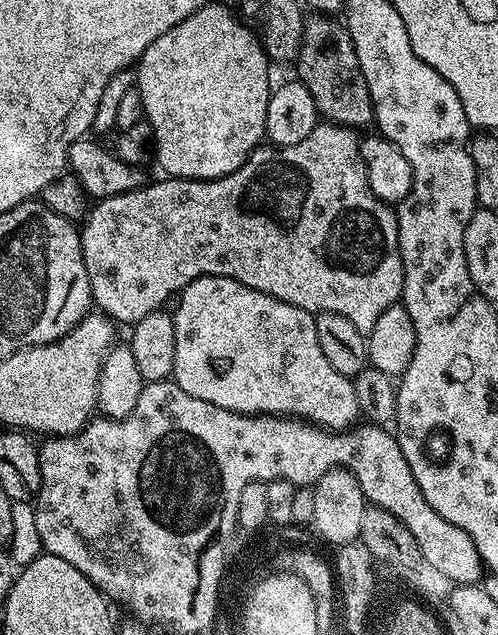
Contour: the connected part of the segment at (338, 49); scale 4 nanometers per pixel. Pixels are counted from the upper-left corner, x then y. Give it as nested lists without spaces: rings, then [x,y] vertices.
[[[331,16],[311,17],[306,19],[303,27],[303,43],[297,59],[298,81],[309,88],[309,96],[313,96],[320,119],[336,126],[370,127],[373,111],[369,88],[365,84],[365,76],[361,72],[361,64],[346,25]]]

